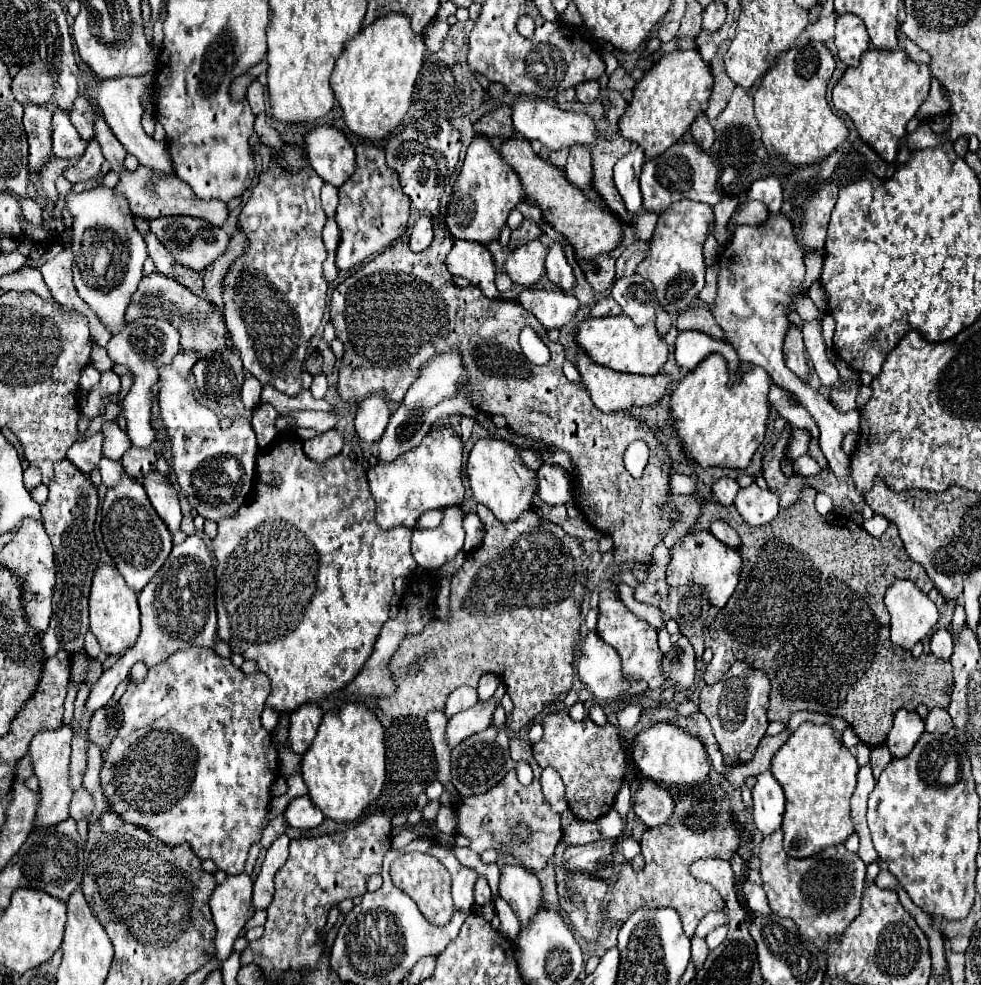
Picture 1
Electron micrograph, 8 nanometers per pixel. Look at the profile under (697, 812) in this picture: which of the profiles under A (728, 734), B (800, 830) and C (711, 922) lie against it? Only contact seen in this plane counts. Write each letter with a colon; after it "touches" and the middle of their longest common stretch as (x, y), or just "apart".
A: apart
B: apart
C: touches (702, 918)

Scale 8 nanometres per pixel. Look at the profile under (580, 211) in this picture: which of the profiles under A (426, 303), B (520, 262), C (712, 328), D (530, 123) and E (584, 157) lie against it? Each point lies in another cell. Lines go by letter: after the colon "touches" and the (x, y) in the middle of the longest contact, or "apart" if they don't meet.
A: apart
B: apart
C: apart
D: touches (523, 137)
E: touches (572, 182)

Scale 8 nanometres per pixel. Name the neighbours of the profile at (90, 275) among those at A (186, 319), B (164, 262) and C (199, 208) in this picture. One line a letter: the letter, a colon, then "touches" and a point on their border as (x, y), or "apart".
A: touches (130, 299)
B: touches (146, 246)
C: touches (126, 200)

